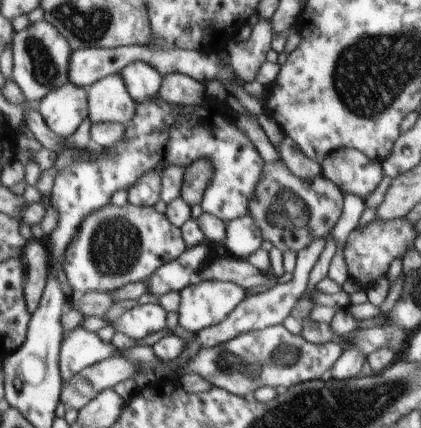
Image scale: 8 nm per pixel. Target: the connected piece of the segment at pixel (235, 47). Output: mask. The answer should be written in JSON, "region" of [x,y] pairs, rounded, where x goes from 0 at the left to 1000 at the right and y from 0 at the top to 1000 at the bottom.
{"region":[[[615,44],[596,70],[589,93],[565,96],[534,110],[549,136],[549,159],[580,196],[599,192],[618,168],[618,154],[632,145],[632,126],[644,114],[648,91],[644,51]]]}

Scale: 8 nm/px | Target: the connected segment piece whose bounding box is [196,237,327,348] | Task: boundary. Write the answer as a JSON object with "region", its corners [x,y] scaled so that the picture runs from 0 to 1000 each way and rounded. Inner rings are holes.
{"region":[[[777,554],[743,561],[727,579],[705,589],[705,610],[694,654],[672,666],[656,666],[639,680],[610,689],[591,689],[527,752],[473,771],[466,780],[477,808],[508,813],[520,804],[551,794],[568,780],[610,773],[675,752],[679,741],[691,734],[717,685],[729,675],[736,633],[765,593],[774,563]]]}

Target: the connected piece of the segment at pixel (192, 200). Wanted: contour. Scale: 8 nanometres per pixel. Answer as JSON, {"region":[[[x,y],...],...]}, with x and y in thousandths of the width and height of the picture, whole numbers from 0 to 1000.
{"region":[[[470,371],[447,386],[432,423],[428,460],[451,481],[475,477],[508,402],[506,383],[494,371]]]}

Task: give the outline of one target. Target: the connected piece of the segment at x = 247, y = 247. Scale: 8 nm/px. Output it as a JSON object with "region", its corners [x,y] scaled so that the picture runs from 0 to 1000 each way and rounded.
{"region":[[[584,500],[537,521],[534,561],[539,584],[568,605],[587,605],[622,575],[625,544],[603,512]]]}

